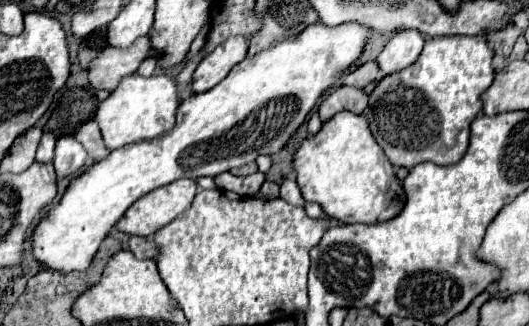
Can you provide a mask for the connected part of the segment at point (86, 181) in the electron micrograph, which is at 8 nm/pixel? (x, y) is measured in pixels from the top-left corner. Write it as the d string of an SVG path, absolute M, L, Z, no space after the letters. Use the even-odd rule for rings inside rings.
M315 22L299 36L275 42L259 54L247 56L217 86L185 98L173 130L151 142L123 146L75 178L61 202L37 224L33 232L35 258L51 270L83 272L89 268L109 230L147 192L177 178L219 176L231 168L255 162L261 154L271 156L279 152L303 124L321 94L361 58L371 36L373 30L357 22L335 28Z

